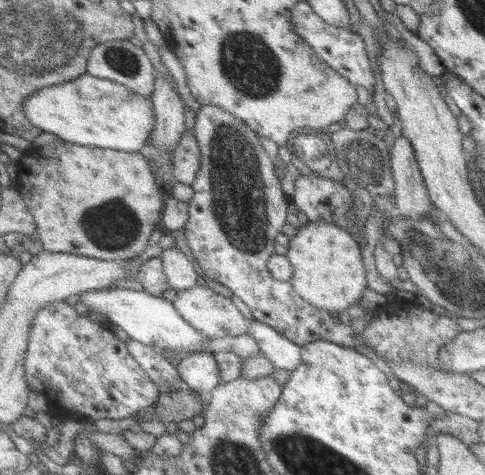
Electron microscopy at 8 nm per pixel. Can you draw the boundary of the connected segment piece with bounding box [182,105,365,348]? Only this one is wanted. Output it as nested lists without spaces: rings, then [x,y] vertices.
[[[200,105],[195,112],[193,133],[200,152],[200,165],[190,187],[192,198],[186,202],[188,217],[182,226],[185,246],[191,252],[202,274],[209,280],[229,289],[251,312],[253,320],[264,323],[267,327],[288,338],[293,344],[301,346],[314,340],[337,343],[339,346],[351,347],[365,345],[360,334],[355,334],[350,326],[345,326],[335,316],[323,310],[317,310],[306,304],[291,289],[289,282],[278,282],[273,279],[266,268],[269,256],[281,226],[286,223],[289,199],[281,191],[279,179],[273,173],[272,160],[261,148],[259,139],[242,122],[233,115],[216,106]]]

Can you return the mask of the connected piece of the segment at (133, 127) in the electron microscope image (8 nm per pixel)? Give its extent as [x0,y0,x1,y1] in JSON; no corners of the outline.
[22,74,155,153]

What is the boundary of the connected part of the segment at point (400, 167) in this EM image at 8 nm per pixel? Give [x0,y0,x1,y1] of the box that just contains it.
[389,137,433,219]

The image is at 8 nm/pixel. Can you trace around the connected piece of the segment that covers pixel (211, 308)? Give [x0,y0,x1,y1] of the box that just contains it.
[171,285,248,339]

